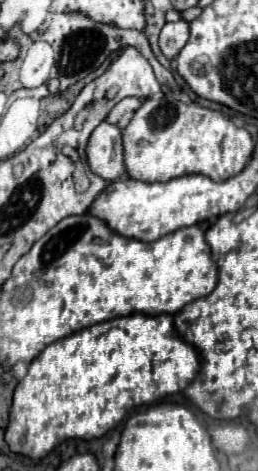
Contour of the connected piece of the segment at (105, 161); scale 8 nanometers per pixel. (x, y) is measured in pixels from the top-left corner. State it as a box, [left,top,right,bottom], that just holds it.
[87,121,123,181]

